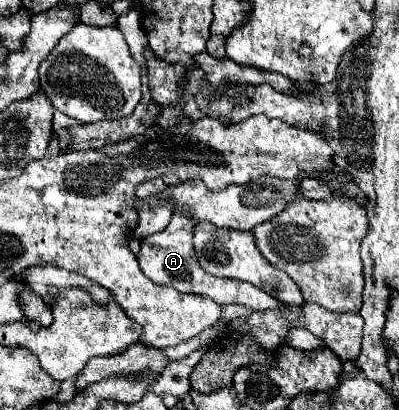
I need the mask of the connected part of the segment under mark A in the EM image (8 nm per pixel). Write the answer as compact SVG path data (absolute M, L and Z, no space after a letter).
M174 213L168 227L156 235L144 237L142 247L138 253L138 263L142 273L152 279L156 285L168 285L182 293L198 293L214 299L218 305L228 303L242 303L254 311L266 311L266 309L278 309L280 303L270 297L268 293L256 289L254 285L248 285L244 281L232 281L226 277L212 277L210 273L204 273L200 269L200 263L196 261L196 251L192 245L192 229L196 227L196 221L188 221L184 213Z

